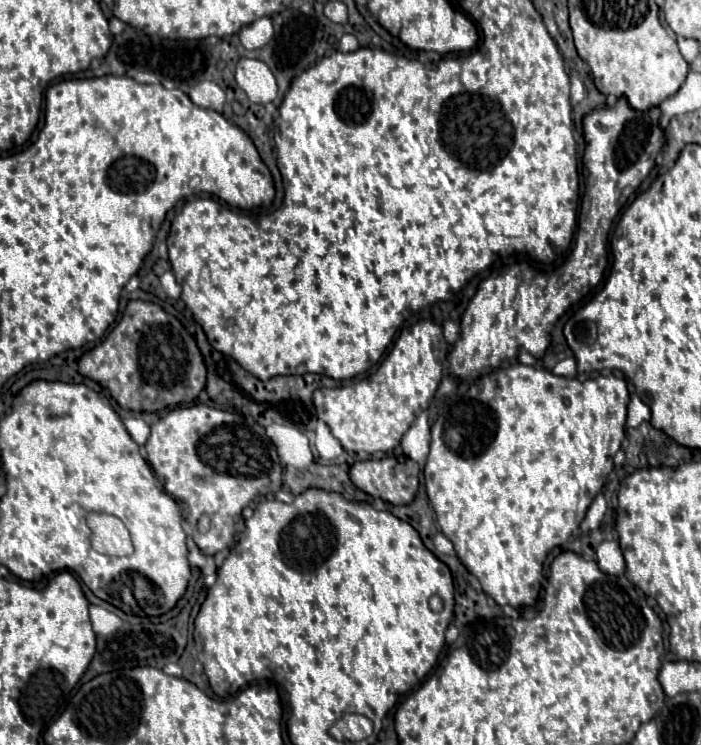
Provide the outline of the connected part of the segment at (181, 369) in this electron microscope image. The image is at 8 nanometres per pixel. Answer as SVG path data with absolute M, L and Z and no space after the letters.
M140 299L128 301L122 319L114 325L114 329L106 335L106 339L78 359L78 371L80 375L106 387L122 409L130 409L136 413L188 405L198 397L198 393L206 385L206 367L194 337L182 327L182 323L176 317L168 315L162 307Z

